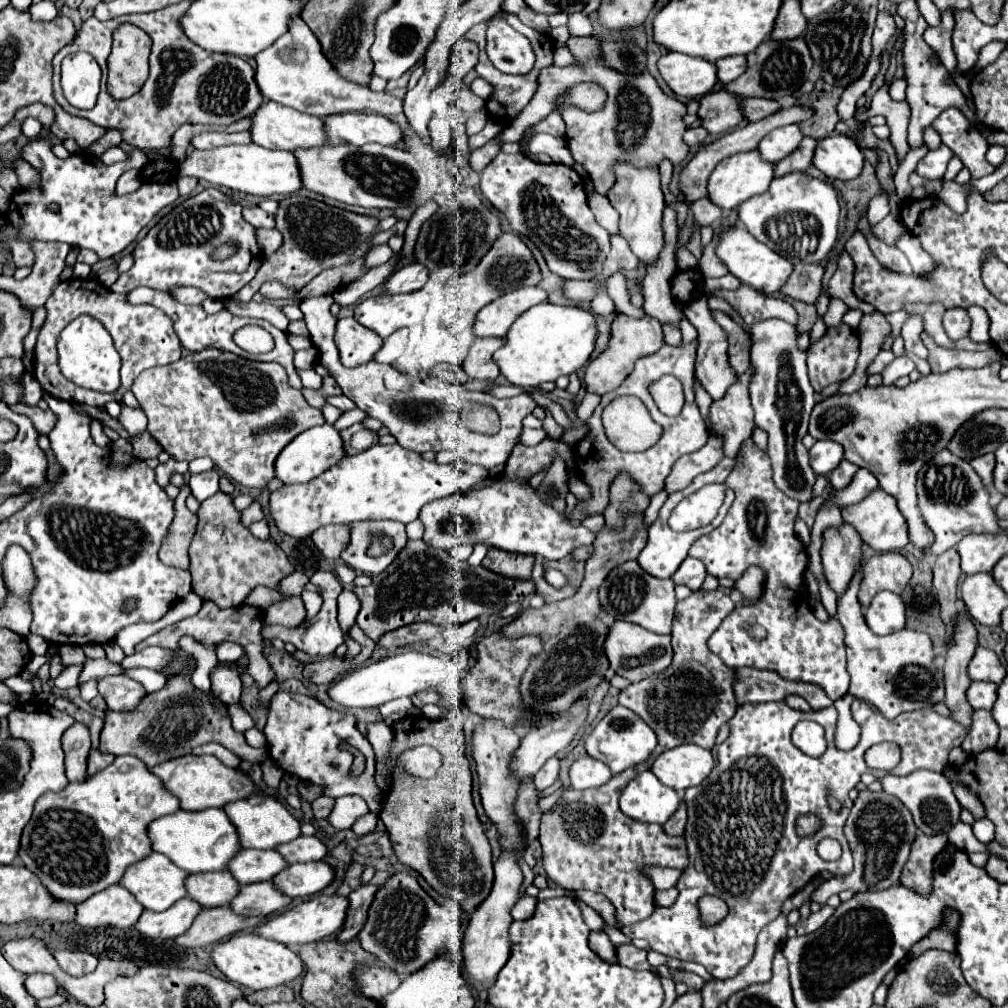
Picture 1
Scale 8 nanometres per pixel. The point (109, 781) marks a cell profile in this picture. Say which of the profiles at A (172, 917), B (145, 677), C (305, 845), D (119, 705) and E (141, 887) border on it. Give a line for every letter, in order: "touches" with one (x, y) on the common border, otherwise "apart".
A: apart
B: apart
C: apart
D: apart
E: touches (131, 864)

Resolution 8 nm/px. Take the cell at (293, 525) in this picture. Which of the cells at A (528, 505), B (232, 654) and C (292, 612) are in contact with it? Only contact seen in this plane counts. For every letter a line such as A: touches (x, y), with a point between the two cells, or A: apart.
A: touches (440, 499)
B: apart
C: apart

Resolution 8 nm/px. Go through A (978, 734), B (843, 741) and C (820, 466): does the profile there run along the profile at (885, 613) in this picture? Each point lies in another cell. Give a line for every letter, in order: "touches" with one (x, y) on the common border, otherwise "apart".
A: apart
B: apart
C: apart

